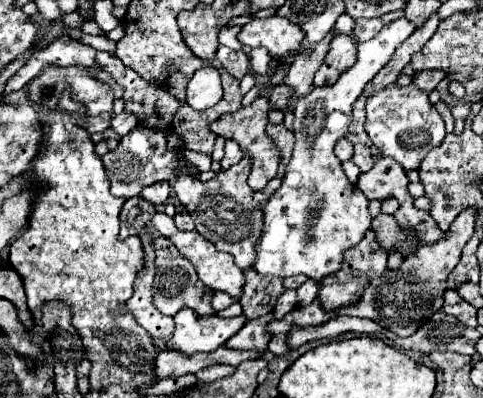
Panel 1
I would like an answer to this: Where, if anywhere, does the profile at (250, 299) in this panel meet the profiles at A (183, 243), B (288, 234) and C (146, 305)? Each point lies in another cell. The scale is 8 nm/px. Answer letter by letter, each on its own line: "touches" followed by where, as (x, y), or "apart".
A: touches (243, 285)
B: touches (266, 275)
C: apart

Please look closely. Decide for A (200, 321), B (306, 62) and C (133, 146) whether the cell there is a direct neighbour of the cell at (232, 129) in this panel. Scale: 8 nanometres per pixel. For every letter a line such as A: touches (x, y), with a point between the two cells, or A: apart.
A: apart
B: apart
C: apart

